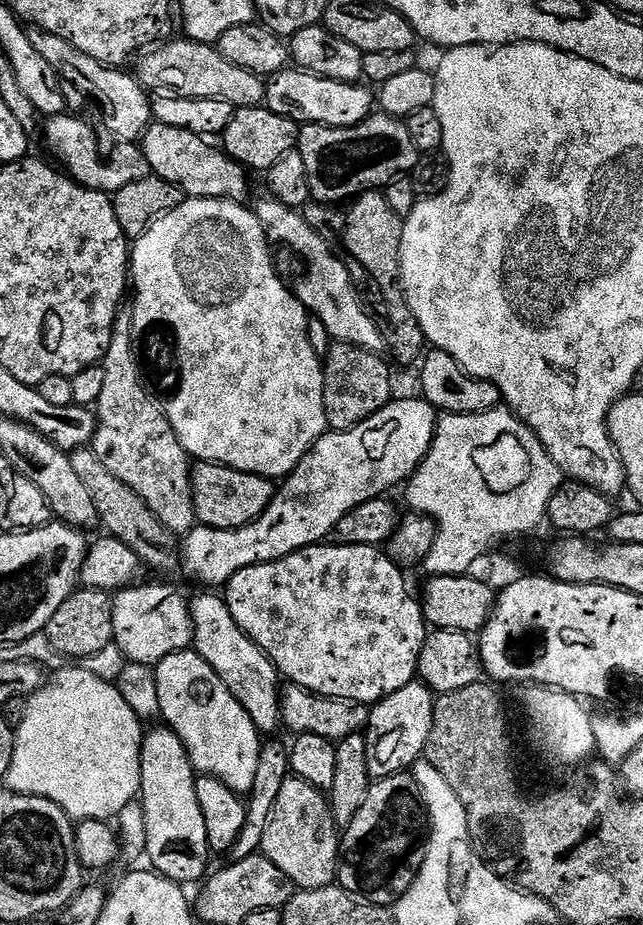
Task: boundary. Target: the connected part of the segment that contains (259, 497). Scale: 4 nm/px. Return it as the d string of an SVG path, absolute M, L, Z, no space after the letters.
M196 462L192 466L192 498L197 521L205 528L241 528L254 522L264 513L266 506L276 497L277 485L267 476L256 476L252 472L243 472L237 468L227 468L225 464Z

